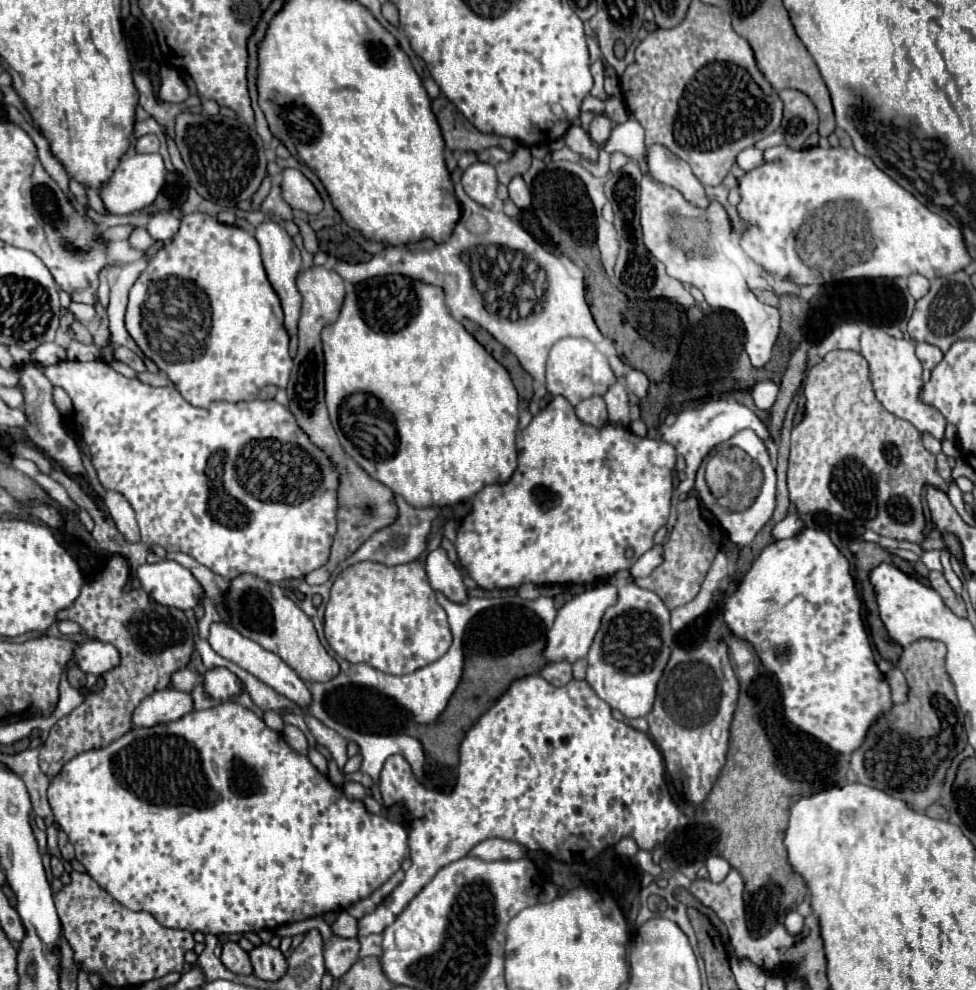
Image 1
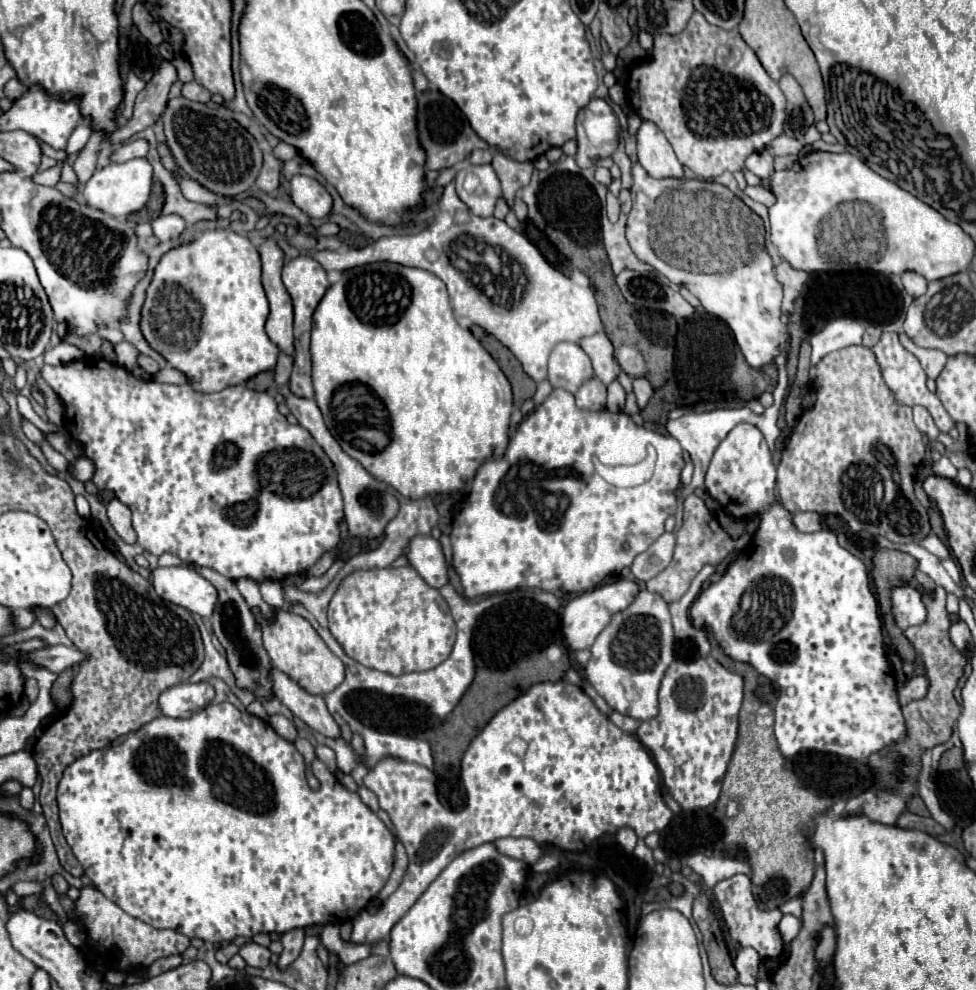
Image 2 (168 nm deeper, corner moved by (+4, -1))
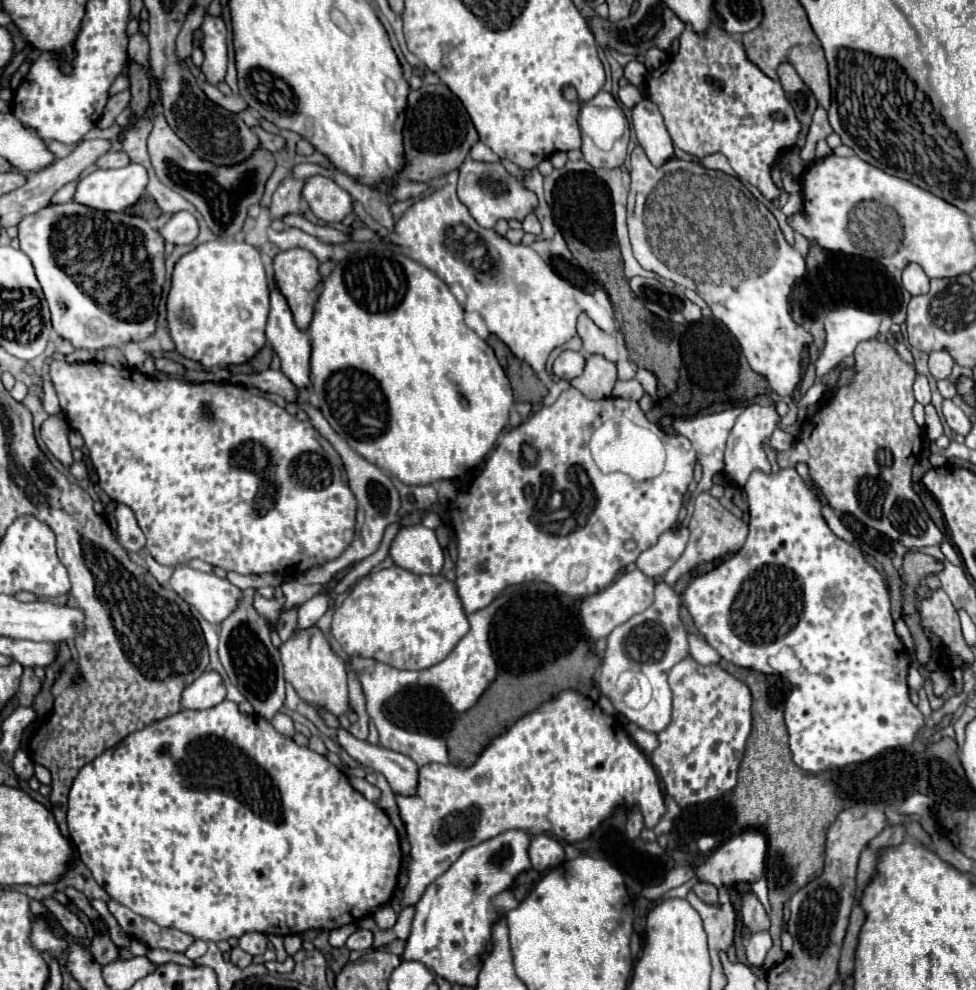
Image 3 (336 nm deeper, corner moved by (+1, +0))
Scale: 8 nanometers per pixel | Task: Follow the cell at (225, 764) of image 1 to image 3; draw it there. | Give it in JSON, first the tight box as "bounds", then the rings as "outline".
{"bounds":[67,701,403,941],"outline":[[[221,701],[205,711],[181,709],[163,721],[155,721],[145,729],[131,733],[113,751],[105,751],[87,763],[75,777],[69,793],[67,827],[81,861],[91,869],[95,881],[111,895],[111,899],[161,927],[173,927],[203,941],[241,937],[247,931],[285,937],[309,929],[331,931],[361,921],[363,917],[373,915],[377,907],[389,903],[403,857],[397,829],[389,821],[387,813],[355,791],[345,773],[341,773],[323,755],[277,733],[267,719],[259,715],[243,715],[233,701]]]}

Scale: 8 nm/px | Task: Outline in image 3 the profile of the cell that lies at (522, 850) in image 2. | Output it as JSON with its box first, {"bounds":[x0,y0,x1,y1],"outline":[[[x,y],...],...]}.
{"bounds":[529,835,565,871],"outline":[[[535,835],[529,847],[529,857],[535,871],[545,871],[547,867],[555,867],[563,863],[565,849],[557,839],[549,835]]]}

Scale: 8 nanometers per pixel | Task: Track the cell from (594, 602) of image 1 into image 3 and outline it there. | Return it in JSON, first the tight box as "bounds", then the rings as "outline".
{"bounds":[581,569,655,641],"outline":[[[635,569],[631,573],[623,573],[613,585],[609,585],[607,589],[589,595],[583,603],[581,603],[581,619],[583,619],[583,627],[587,631],[587,635],[597,641],[601,637],[607,637],[615,627],[619,627],[621,623],[625,623],[627,619],[631,619],[637,613],[643,613],[651,603],[653,603],[653,591],[655,591],[655,579],[643,575],[643,571]]]}

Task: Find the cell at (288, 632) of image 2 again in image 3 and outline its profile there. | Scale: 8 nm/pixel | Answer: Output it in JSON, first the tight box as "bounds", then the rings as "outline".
{"bounds":[279,627,351,717],"outline":[[[317,627],[305,631],[295,629],[295,635],[287,643],[283,643],[279,651],[285,667],[285,681],[295,687],[297,695],[305,703],[317,709],[325,709],[327,713],[333,713],[337,717],[349,713],[351,707],[349,707],[349,693],[347,693],[345,661],[333,653],[325,635]]]}

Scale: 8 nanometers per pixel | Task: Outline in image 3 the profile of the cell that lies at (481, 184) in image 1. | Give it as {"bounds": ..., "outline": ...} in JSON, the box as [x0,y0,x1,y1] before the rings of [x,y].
{"bounds":[457,159,539,229],"outline":[[[465,159],[459,167],[457,195],[461,203],[469,209],[471,217],[485,229],[491,229],[499,219],[523,221],[539,205],[537,195],[529,191],[517,177],[507,173],[507,169],[501,163],[481,163],[473,159]]]}

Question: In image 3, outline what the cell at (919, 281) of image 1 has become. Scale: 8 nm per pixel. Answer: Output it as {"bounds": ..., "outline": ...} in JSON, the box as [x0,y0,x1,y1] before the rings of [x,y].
{"bounds":[903,263,929,295],"outline":[[[909,263],[903,269],[903,287],[911,293],[911,295],[923,295],[929,291],[929,277],[925,275],[925,271],[921,269],[921,265],[917,263]]]}

